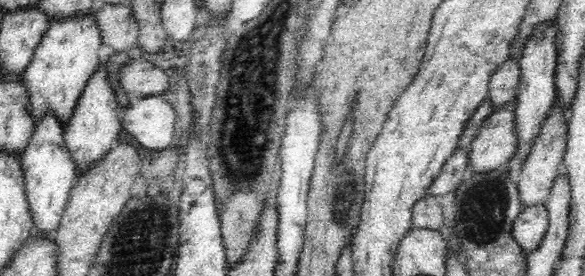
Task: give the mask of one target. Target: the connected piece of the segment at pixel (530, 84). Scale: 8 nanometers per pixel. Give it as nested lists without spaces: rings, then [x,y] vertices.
[[[557,16],[551,20],[542,20],[538,24],[534,24],[531,29],[530,36],[527,37],[522,49],[520,59],[520,67],[522,68],[520,82],[517,86],[517,151],[509,158],[507,162],[508,172],[518,175],[522,168],[523,157],[526,156],[527,149],[530,148],[530,142],[534,140],[534,136],[538,134],[539,125],[546,118],[550,106],[554,104],[556,97],[556,83],[558,71],[558,53],[557,38],[560,36],[560,26],[557,23]]]

